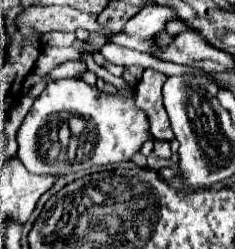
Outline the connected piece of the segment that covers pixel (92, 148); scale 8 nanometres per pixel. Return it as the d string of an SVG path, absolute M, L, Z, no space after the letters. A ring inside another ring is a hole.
M60 79L54 83L48 83L46 89L40 93L40 97L34 101L30 113L24 117L18 132L18 144L16 141L16 154L24 163L24 167L30 173L52 173L52 175L70 175L78 171L86 171L92 167L104 167L110 163L130 161L134 153L140 151L140 147L150 139L150 123L146 111L142 111L134 97L126 95L108 95L100 91L98 87L92 87L80 79ZM78 117L82 119L82 131L74 133L70 129L70 121Z

